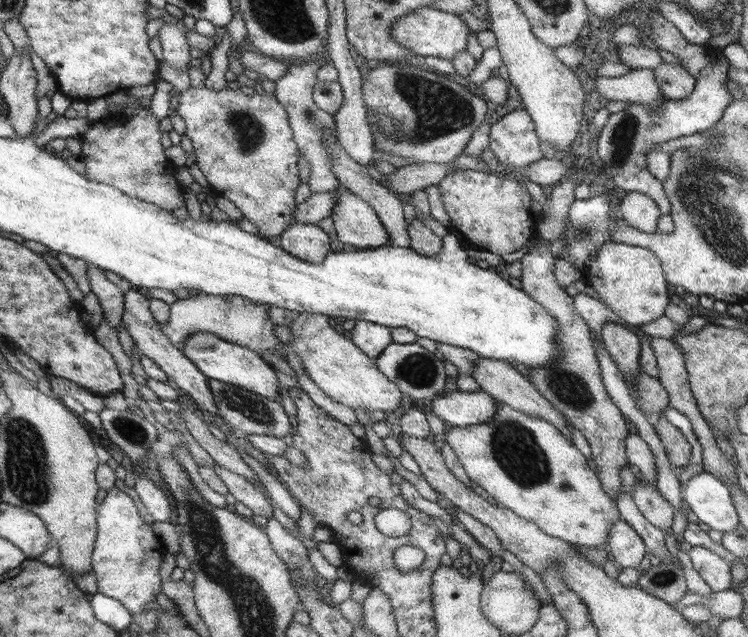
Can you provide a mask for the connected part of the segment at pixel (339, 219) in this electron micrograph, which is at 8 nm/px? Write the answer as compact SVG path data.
M338 186L336 190L332 190L332 193L334 193L334 199L337 202L331 218L336 227L338 240L342 243L352 245L357 250L370 250L384 247L386 242L388 242L388 232L385 230L380 216L365 202L365 199L358 198L358 195L341 186Z

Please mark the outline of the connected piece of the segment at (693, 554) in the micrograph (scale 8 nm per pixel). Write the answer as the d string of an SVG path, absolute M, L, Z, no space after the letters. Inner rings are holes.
M692 546L689 555L694 568L713 592L731 588L731 565L718 554L702 546Z

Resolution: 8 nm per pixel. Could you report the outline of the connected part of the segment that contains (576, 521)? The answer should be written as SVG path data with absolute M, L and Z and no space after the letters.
M496 402L496 414L494 414L494 418L490 418L488 422L474 426L452 428L447 433L446 442L450 445L454 453L458 455L458 460L462 463L464 472L468 473L468 477L478 483L492 498L495 498L497 503L502 503L502 505L508 507L508 509L514 511L514 513L518 513L520 517L536 523L546 534L552 535L554 538L560 538L576 547L608 547L607 542L610 528L612 528L618 520L622 519L620 511L618 511L618 505L612 501L612 497L609 496L605 488L603 488L603 483L601 479L598 478L598 474L588 467L588 459L574 446L569 435L559 431L553 423L546 422L544 418L532 418L532 416L524 414L524 412L516 410L516 408L512 406L508 406L508 404L504 404L504 402Z

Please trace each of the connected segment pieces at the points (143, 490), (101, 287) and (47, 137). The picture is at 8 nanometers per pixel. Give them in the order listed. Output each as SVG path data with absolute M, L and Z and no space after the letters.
M136 472L136 474L138 478L131 490L135 496L138 496L138 500L142 501L143 508L154 518L154 522L169 522L172 506L170 506L168 496L152 480L148 479L146 474L141 472Z
M88 263L90 288L98 297L102 314L112 328L118 332L125 313L125 293L115 284L108 281L104 272L96 265Z
M84 113L72 119L56 117L53 121L47 121L43 131L36 133L36 141L45 148L55 138L82 138L92 124Z

